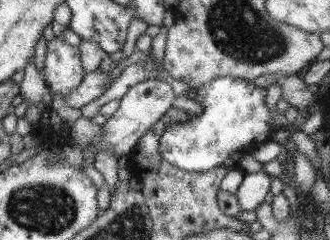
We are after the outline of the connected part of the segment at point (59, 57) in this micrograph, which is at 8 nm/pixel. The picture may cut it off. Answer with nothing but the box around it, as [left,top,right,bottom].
[41,37,84,99]

